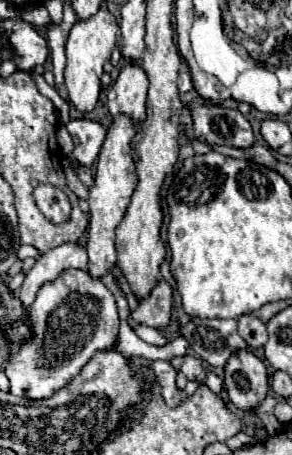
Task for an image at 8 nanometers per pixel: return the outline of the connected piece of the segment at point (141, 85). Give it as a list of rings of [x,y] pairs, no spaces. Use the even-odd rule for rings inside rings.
[[[125,61],[125,65],[119,71],[117,81],[109,89],[109,113],[119,115],[125,113],[137,121],[143,121],[145,117],[145,99],[147,99],[147,87],[149,79],[139,61],[131,63]]]

